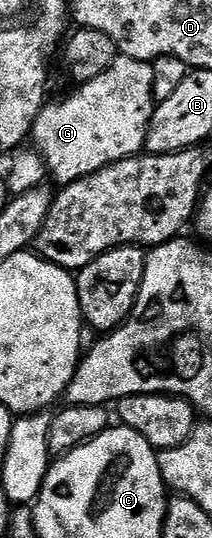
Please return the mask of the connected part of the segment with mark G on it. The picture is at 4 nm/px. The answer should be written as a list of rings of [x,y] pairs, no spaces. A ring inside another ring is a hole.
[[[122,56],[116,57],[109,69],[93,80],[82,83],[76,94],[63,98],[60,102],[48,101],[43,111],[37,116],[35,127],[29,138],[34,149],[47,165],[48,175],[56,178],[59,184],[76,182],[111,162],[120,162],[126,158],[136,157],[147,145],[147,126],[151,122],[151,113],[157,105],[153,94],[152,63],[133,60]]]

